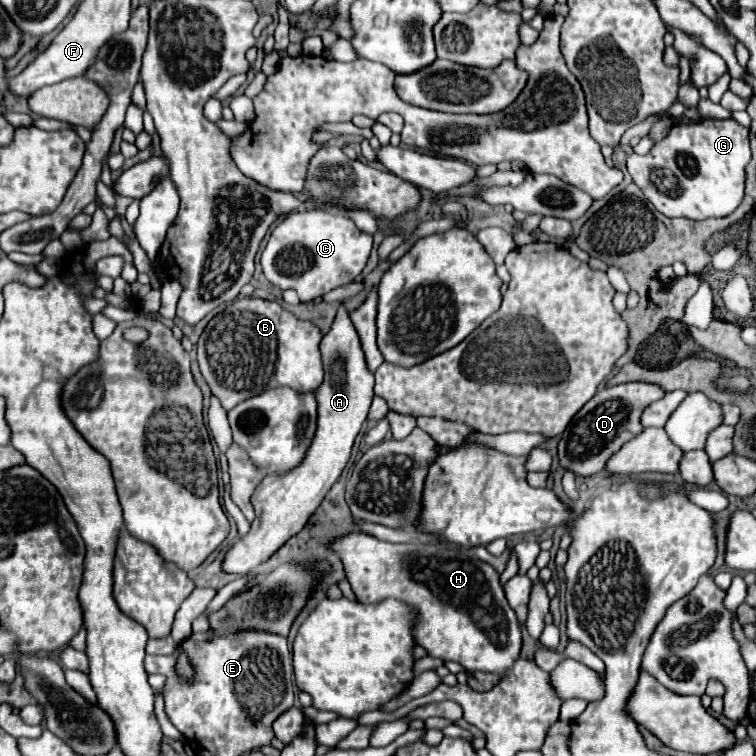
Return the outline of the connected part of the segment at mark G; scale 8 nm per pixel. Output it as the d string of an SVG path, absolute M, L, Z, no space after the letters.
M702 119L690 125L674 125L666 139L656 143L648 155L640 157L632 153L626 167L632 181L662 215L702 221L708 217L726 217L740 205L744 197L744 167L748 161L746 127L734 119Z

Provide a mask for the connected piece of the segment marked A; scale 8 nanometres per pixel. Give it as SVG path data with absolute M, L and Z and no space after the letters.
M344 307L338 309L330 331L324 335L320 353L324 365L324 381L316 389L318 429L312 445L306 451L306 457L294 469L264 477L264 481L254 491L252 505L256 509L256 519L252 521L248 535L236 541L234 547L226 553L224 571L228 573L248 575L258 563L266 561L280 545L284 545L292 535L300 533L306 527L310 515L320 507L322 499L346 467L354 439L366 421L374 397L374 373L370 373L366 365L358 333Z

